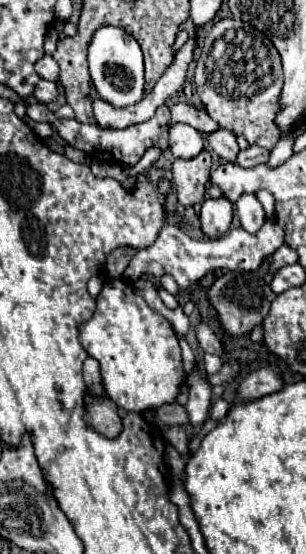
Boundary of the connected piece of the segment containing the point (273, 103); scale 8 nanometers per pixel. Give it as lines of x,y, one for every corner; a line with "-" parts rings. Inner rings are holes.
224,18
212,26
196,60
194,84
208,116
222,128
244,136
250,144
272,150
280,140
274,128
278,96
282,90
282,64
274,44
254,26

